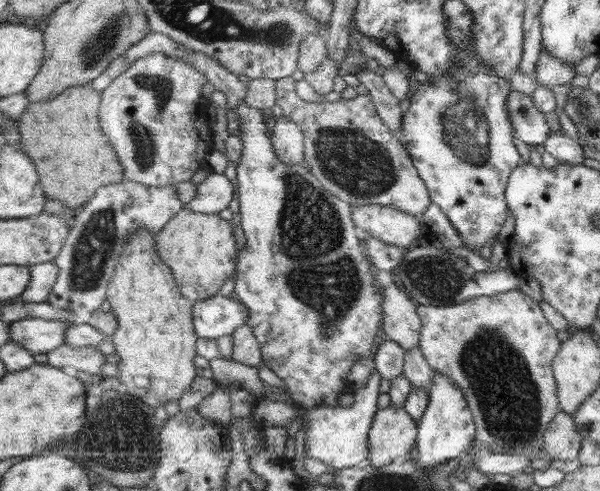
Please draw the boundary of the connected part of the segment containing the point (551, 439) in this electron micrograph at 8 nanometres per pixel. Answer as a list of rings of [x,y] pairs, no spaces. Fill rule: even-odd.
[[[558,410],[542,435],[542,455],[548,458],[575,460],[581,437],[574,430],[572,417]]]

